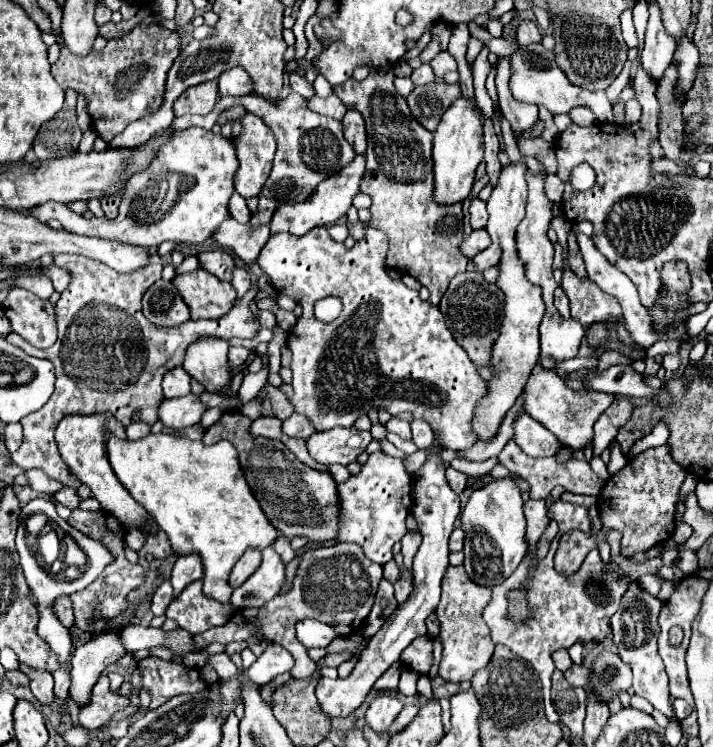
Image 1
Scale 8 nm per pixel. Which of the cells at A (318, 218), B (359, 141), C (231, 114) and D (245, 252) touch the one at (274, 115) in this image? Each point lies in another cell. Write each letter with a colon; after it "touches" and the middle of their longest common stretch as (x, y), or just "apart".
A: touches (312, 190)
B: touches (347, 140)
C: touches (232, 106)
D: touches (257, 225)

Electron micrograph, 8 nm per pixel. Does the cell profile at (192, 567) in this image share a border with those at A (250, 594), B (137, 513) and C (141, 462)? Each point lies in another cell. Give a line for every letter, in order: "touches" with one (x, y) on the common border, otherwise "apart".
A: apart
B: apart
C: touches (200, 561)

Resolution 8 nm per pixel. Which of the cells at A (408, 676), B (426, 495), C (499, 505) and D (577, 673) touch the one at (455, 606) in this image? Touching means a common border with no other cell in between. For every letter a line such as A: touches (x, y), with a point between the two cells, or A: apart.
A: apart
B: touches (440, 588)
C: touches (472, 580)
D: apart

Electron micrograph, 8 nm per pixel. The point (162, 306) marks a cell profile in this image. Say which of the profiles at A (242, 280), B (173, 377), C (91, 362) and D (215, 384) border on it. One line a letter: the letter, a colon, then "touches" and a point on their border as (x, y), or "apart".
A: apart
B: apart
C: touches (149, 320)
D: apart

